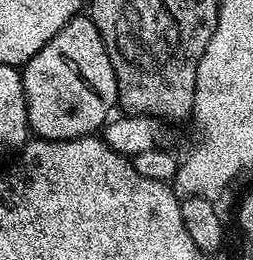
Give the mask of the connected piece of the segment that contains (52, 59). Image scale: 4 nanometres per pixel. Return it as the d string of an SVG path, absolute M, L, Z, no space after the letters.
M75 17L63 25L24 64L21 80L29 130L39 139L81 139L93 135L104 128L118 106L117 78L111 57L103 45L103 37L99 37L99 29L87 17Z

